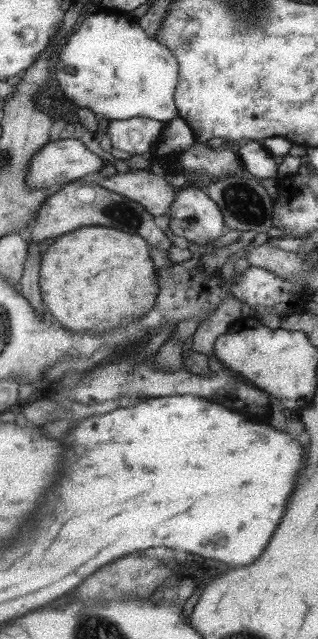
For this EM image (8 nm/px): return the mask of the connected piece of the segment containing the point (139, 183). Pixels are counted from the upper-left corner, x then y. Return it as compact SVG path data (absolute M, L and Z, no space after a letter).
M158 159L144 170L129 169L126 173L115 172L112 176L103 177L98 185L138 202L153 217L159 217L167 214L176 192L165 181L169 173L175 173L174 167Z

